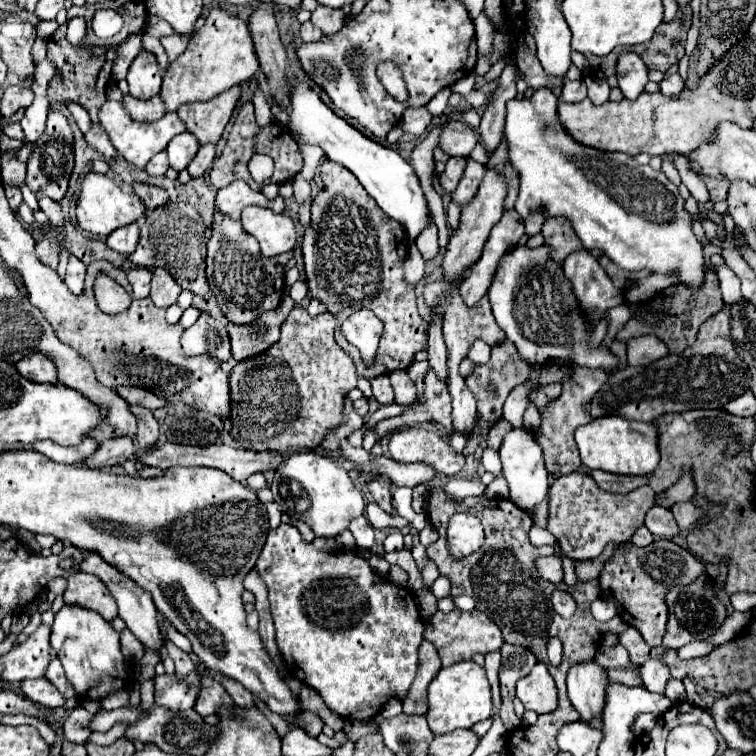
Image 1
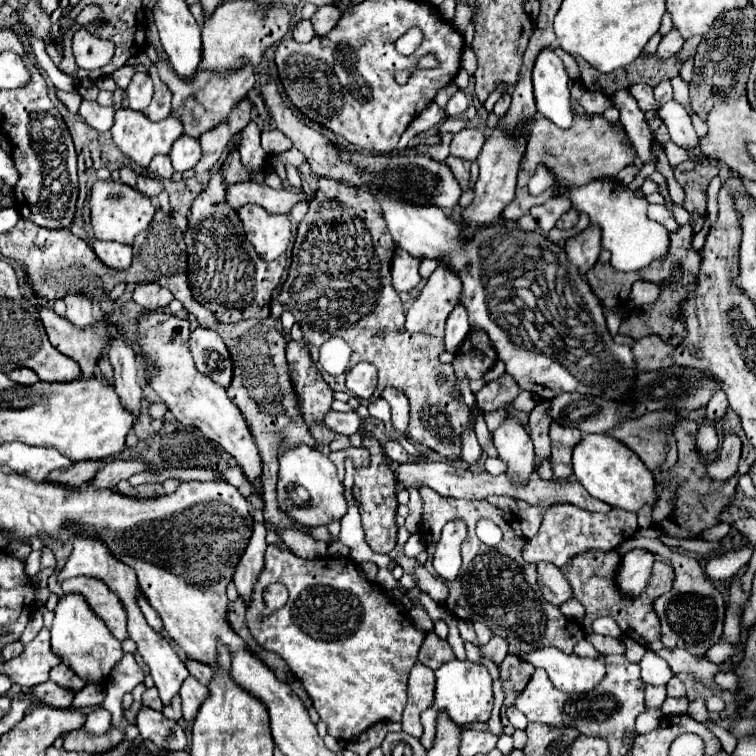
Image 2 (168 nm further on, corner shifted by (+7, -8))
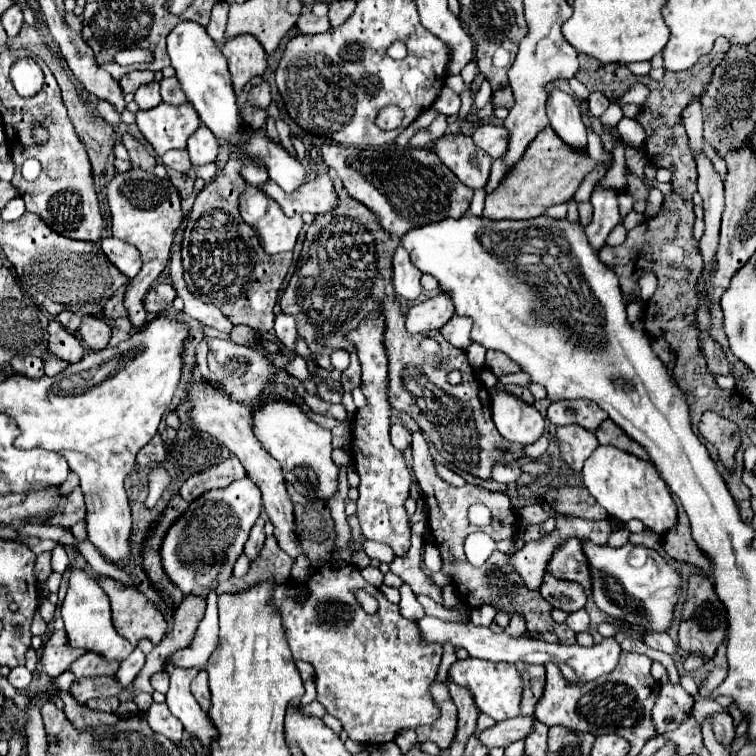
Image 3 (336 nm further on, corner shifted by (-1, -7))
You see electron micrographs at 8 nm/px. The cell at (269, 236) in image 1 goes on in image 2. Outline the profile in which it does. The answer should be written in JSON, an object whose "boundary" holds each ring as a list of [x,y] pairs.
{"boundary":[[[248,204],[238,210],[244,224],[244,234],[256,252],[272,262],[282,256],[290,242],[290,220],[286,214],[268,214],[262,206]]]}

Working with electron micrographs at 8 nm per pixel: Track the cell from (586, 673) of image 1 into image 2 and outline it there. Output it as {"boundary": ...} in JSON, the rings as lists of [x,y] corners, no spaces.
{"boundary":[[[552,646],[534,650],[526,656],[526,662],[536,668],[544,668],[552,684],[562,692],[584,694],[596,688],[604,678],[604,660],[580,658],[576,654],[564,654]]]}

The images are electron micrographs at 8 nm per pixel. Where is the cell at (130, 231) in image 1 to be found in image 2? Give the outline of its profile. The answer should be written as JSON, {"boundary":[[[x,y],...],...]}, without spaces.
{"boundary":[[[94,242],[92,244],[96,256],[110,268],[124,270],[132,262],[132,248],[120,242]]]}

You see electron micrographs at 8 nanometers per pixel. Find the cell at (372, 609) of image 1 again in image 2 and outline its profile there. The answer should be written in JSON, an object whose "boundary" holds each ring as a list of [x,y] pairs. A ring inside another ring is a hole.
{"boundary":[[[270,544],[246,622],[252,636],[266,650],[282,656],[304,684],[330,736],[344,742],[376,722],[400,722],[408,674],[418,660],[424,632],[418,632],[394,600],[378,584],[368,582],[350,558],[304,560],[288,548]],[[272,582],[288,588],[288,602],[262,618],[266,606],[262,594]]]}

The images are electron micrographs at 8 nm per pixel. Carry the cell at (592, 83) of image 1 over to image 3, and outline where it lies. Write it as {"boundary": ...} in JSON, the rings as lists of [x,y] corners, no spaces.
{"boundary":[[[592,93],[590,99],[588,99],[588,105],[590,105],[590,113],[592,113],[594,117],[598,117],[598,115],[602,115],[602,113],[608,109],[610,101],[608,101],[602,93]]]}

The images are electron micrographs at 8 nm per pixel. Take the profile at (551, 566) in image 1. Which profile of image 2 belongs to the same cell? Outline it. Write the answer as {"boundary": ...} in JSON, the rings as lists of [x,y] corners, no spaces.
{"boundary":[[[538,564],[538,584],[540,584],[544,598],[550,604],[560,606],[568,598],[572,598],[572,588],[566,576],[554,564]]]}

